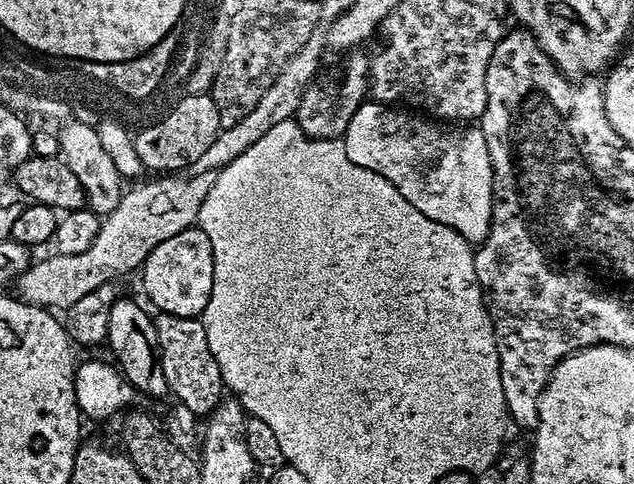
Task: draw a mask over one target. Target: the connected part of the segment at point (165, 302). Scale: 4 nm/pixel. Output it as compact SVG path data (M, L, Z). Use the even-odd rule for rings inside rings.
M199 226L187 228L174 234L174 238L166 238L166 242L154 246L152 253L144 259L143 272L144 292L148 295L147 303L153 309L175 316L199 317L206 310L206 302L210 302L210 290L214 286L214 246L210 246L210 238L206 238Z

